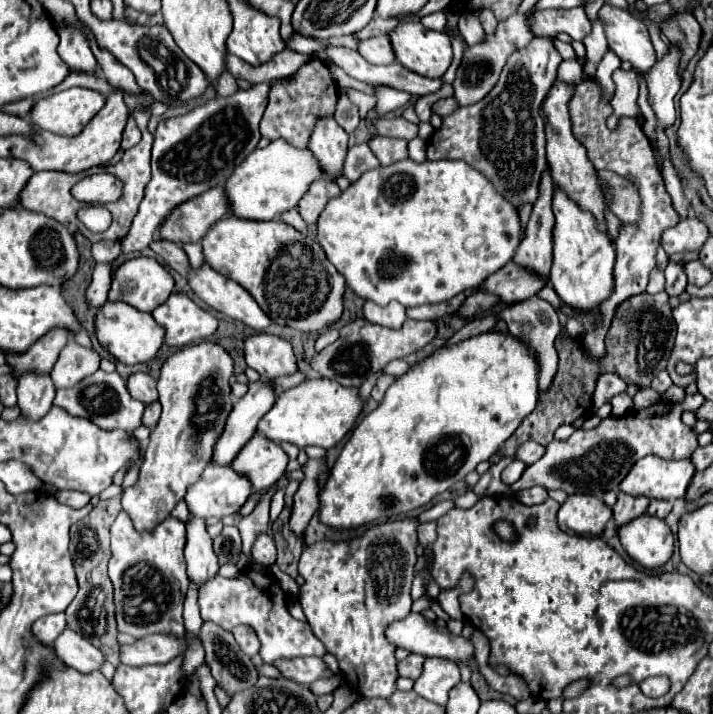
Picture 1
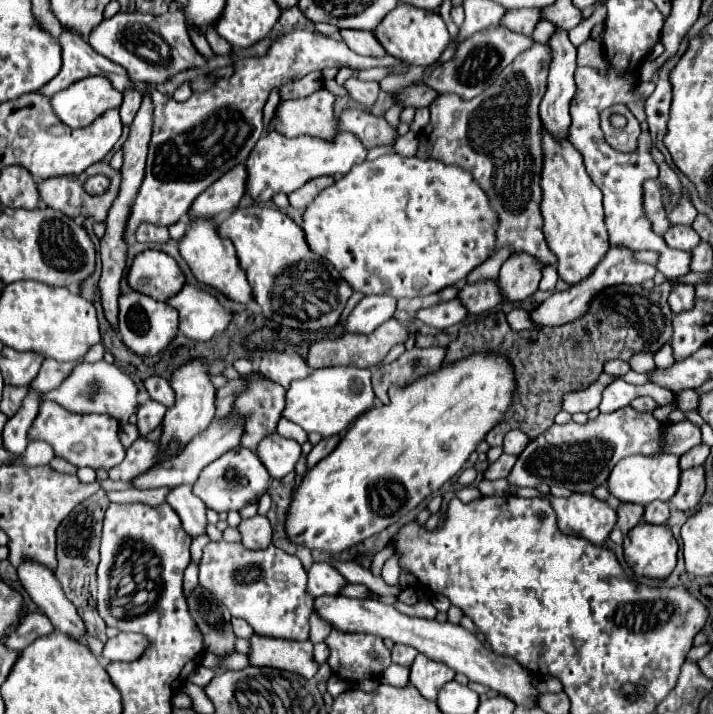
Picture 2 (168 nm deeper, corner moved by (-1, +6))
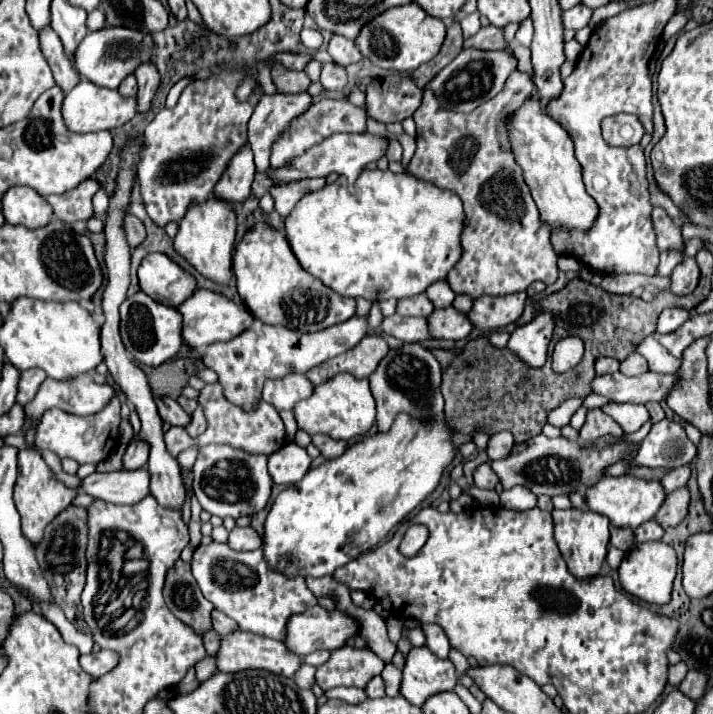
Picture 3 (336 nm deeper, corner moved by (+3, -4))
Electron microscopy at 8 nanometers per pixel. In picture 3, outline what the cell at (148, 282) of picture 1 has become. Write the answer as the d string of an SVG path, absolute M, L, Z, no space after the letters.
M148 254L140 268L138 280L142 292L152 296L156 302L166 306L180 306L186 298L190 298L196 290L196 280L192 274L182 270L174 260L166 254Z

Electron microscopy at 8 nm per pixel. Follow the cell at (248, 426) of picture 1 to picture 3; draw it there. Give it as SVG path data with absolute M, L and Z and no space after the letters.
M118 470L118 472L94 472L80 480L76 490L82 490L94 498L112 504L136 504L150 494L148 470Z

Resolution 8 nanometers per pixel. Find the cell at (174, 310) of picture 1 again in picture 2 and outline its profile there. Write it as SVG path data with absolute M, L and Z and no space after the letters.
M184 284L184 288L168 298L166 304L178 310L178 330L192 340L210 340L230 322L230 314L216 302L216 298L196 286Z

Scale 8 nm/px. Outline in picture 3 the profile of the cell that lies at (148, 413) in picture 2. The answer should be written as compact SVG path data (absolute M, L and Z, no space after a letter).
M134 440L128 444L126 454L122 458L122 466L124 470L136 470L136 468L144 468L148 460L148 444L142 440Z

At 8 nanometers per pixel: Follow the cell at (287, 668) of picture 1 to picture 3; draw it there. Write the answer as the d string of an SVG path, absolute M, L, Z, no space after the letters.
M234 630L232 634L220 636L220 648L216 652L216 666L222 672L240 672L240 670L248 670L248 668L262 668L262 670L272 670L274 674L282 674L292 678L294 672L300 668L302 660L292 654L280 640L272 640L272 638L264 638L258 634L248 634L244 630Z

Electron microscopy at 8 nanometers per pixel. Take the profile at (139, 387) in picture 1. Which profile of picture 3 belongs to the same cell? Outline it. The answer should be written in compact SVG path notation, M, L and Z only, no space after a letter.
M156 398L156 404L158 404L158 412L160 412L164 422L168 422L172 426L182 426L182 428L186 428L190 424L192 416L186 414L176 400L172 400L172 398Z

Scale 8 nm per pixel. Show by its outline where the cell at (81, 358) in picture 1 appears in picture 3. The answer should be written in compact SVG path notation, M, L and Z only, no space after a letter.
M24 370L20 372L20 386L18 386L18 396L16 396L16 402L26 406L38 392L40 384L46 380L46 374L44 370Z

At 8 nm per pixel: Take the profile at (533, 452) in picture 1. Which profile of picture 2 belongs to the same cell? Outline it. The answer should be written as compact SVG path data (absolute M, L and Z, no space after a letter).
M508 432L504 436L504 452L518 456L528 446L528 442L530 440L528 436L524 436L524 432Z

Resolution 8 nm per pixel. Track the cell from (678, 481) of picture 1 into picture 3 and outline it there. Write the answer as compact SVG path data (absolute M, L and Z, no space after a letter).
M628 474L618 476L618 478L604 476L604 478L600 478L600 482L596 482L596 486L592 486L592 490L586 490L588 510L608 516L610 524L616 528L636 528L642 522L652 520L654 514L658 512L660 504L664 502L664 498L666 498L666 494L664 494L660 482L638 480Z

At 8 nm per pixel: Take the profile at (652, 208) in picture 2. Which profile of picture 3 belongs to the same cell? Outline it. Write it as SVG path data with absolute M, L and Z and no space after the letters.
M662 208L652 210L652 222L660 250L684 250L682 228L672 218L668 218L668 214Z

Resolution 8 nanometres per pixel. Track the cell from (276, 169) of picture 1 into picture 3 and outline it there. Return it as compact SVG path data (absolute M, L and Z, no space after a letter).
M332 134L330 138L326 138L324 142L316 144L314 148L310 148L308 152L304 152L302 156L294 158L290 164L286 164L280 170L268 170L270 178L276 182L290 182L290 180L302 180L302 178L326 178L328 174L336 172L338 176L346 176L348 182L354 182L360 172L370 164L370 162L378 162L380 158L386 156L388 150L388 138L386 136L378 136L378 134Z

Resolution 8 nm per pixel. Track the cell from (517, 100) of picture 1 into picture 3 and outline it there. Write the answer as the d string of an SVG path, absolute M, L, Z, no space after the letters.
M514 70L502 92L470 114L438 108L432 90L424 90L422 106L412 114L418 136L408 170L420 180L452 190L464 204L462 256L446 280L456 294L466 294L472 300L484 294L506 296L522 292L536 280L548 286L558 278L558 254L550 246L550 226L540 222L540 212L510 152L506 134L506 116L516 112L532 92L530 76Z

